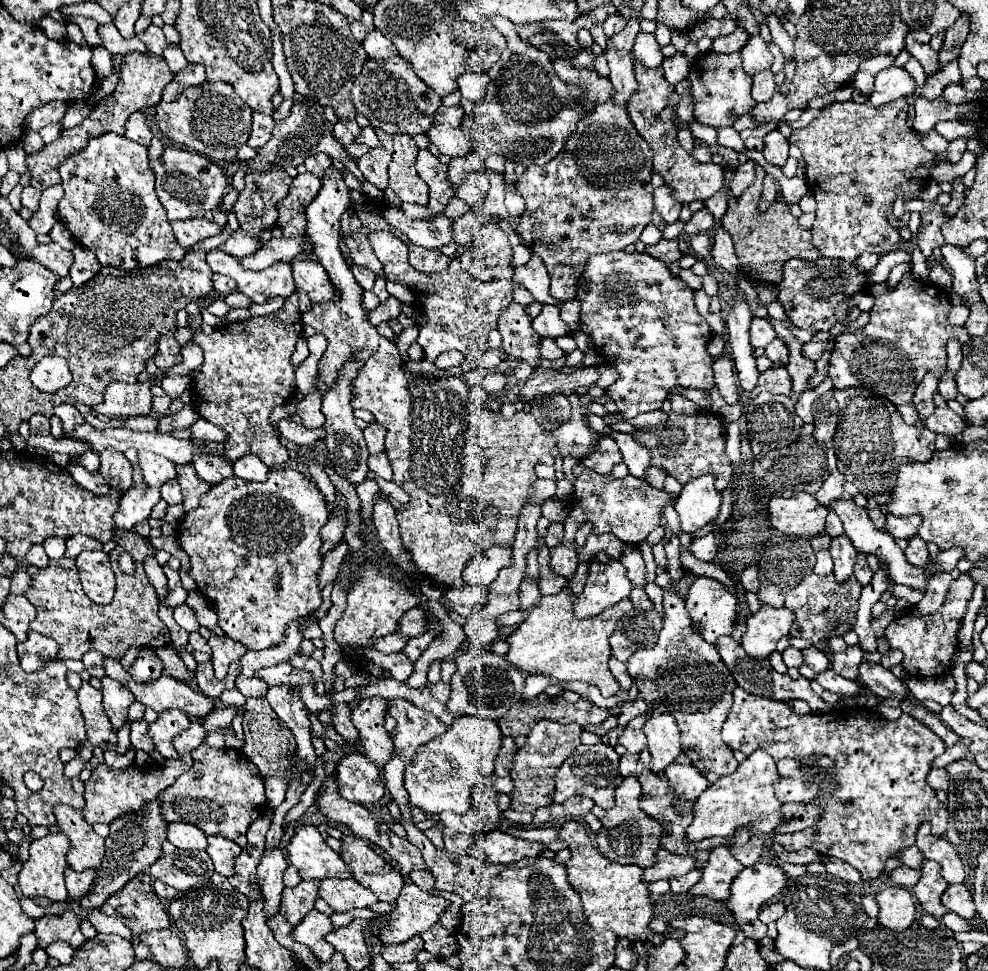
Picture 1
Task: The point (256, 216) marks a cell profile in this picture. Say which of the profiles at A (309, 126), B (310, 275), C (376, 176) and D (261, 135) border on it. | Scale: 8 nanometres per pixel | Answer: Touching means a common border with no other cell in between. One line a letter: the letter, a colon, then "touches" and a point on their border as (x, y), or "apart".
A: touches (268, 168)
B: apart
C: apart
D: apart

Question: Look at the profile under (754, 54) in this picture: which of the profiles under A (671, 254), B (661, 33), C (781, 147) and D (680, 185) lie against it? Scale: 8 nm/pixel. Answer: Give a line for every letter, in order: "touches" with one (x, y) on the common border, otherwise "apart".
A: apart
B: apart
C: apart
D: apart

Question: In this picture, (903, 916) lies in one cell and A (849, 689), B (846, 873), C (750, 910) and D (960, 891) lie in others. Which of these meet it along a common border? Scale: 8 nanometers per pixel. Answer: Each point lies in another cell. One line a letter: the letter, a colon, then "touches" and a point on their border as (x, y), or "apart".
A: apart
B: apart
C: apart
D: apart

